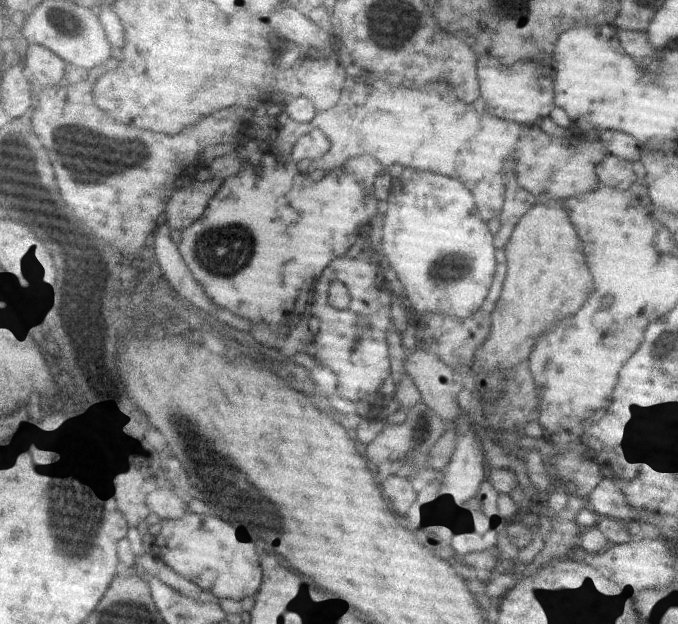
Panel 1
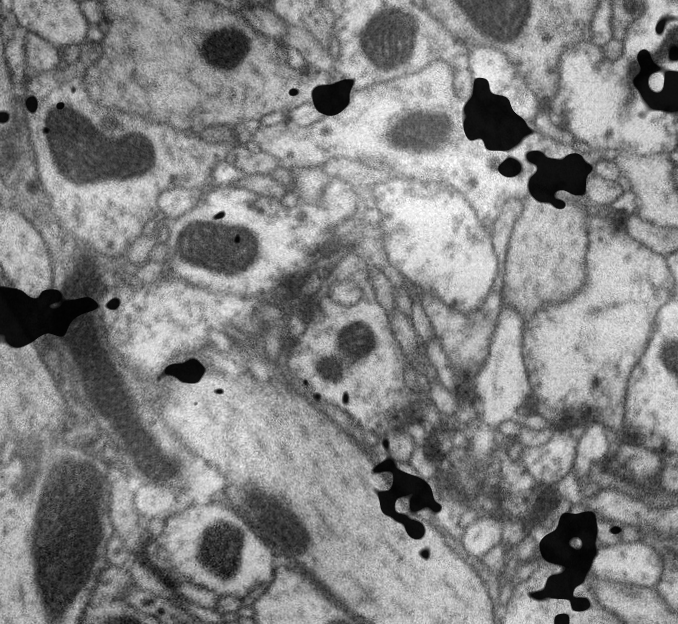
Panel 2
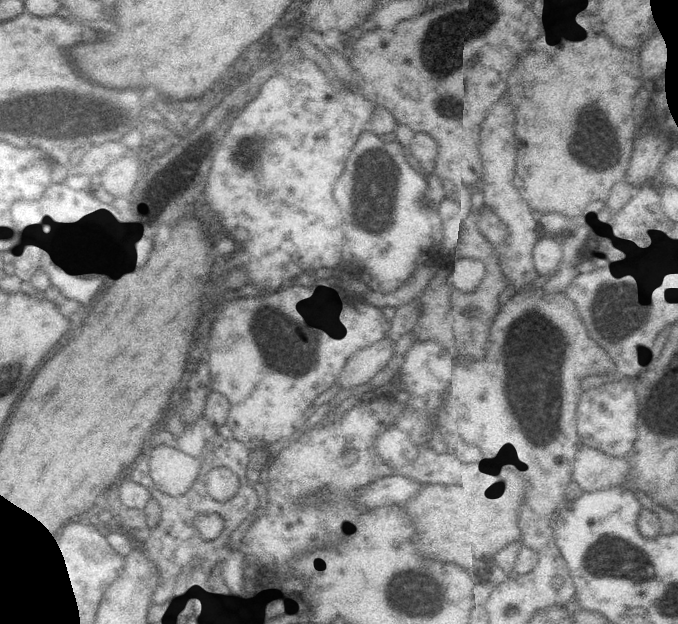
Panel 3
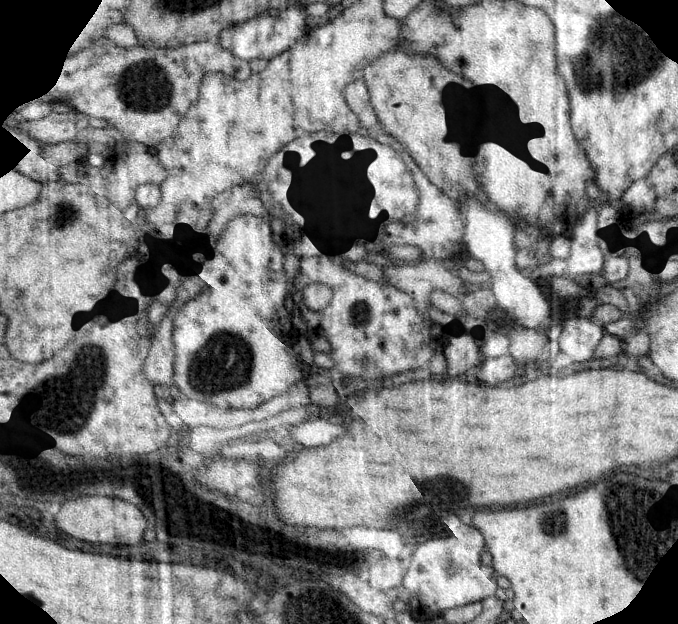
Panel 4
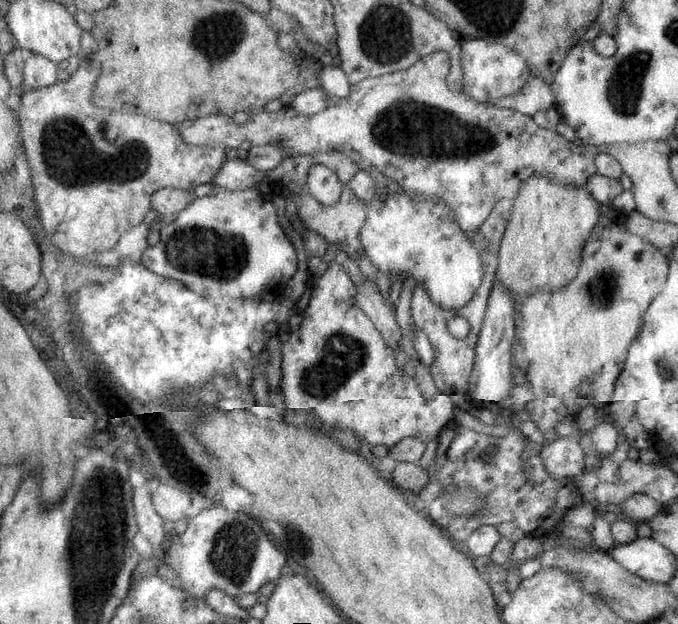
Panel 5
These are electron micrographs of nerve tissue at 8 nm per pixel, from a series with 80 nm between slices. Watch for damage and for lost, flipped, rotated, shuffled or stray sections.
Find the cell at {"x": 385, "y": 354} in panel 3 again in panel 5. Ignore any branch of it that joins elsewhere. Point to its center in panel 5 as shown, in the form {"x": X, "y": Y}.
{"x": 369, "y": 299}

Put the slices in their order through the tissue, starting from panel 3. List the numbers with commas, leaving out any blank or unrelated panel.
3, 5, 2, 4, 1

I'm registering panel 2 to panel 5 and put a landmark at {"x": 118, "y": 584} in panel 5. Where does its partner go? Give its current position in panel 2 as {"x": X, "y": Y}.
{"x": 89, "y": 584}

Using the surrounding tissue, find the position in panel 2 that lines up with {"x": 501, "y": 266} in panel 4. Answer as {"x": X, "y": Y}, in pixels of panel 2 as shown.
{"x": 485, "y": 414}

